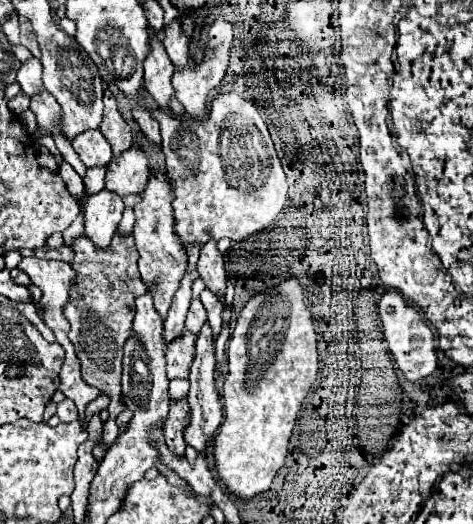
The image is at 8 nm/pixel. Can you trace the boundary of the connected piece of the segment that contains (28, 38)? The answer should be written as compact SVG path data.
M19 17L19 23L21 23L21 45L27 47L33 57L39 59L39 45L37 45L37 35L33 33L33 27L29 25L29 21L25 21L25 17Z

